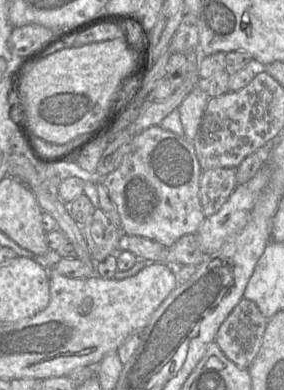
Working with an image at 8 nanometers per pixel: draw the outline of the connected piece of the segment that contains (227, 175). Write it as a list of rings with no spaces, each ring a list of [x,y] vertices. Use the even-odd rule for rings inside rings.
[[[236,168],[203,170],[199,181],[199,198],[205,217],[216,213],[236,187]]]

